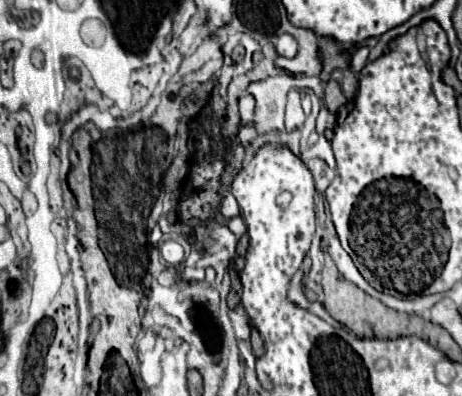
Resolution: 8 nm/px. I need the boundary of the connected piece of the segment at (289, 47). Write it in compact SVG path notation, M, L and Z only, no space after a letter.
M279 35L275 43L275 51L281 57L295 57L297 55L297 41L291 35Z

